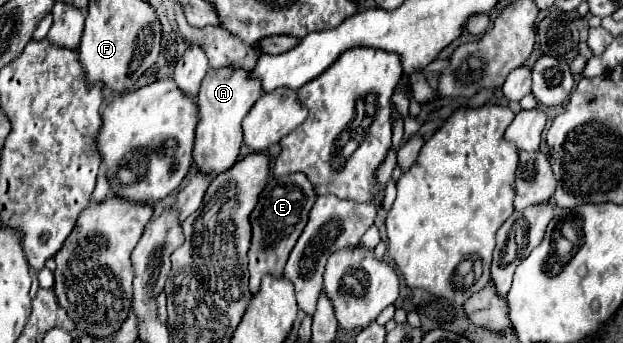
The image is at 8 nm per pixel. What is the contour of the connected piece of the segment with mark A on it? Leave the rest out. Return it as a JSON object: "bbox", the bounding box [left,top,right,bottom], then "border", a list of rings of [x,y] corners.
{"bbox":[193,68,263,176],"border":[[[219,68],[207,72],[197,96],[199,124],[197,124],[195,146],[193,146],[193,162],[201,174],[211,176],[233,168],[233,164],[239,158],[239,148],[243,144],[241,122],[261,94],[263,94],[261,82],[253,80],[245,70]]]}

